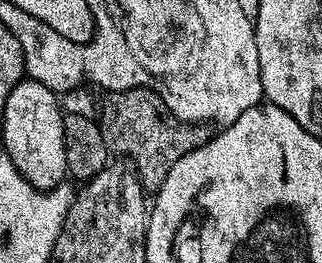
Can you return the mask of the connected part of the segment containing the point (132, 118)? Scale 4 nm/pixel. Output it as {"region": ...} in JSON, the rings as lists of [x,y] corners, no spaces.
{"region":[[[129,88],[119,92],[110,92],[107,100],[101,101],[96,112],[100,130],[104,134],[104,142],[111,153],[119,152],[119,157],[132,162],[147,193],[154,194],[160,186],[164,186],[164,178],[168,178],[168,170],[201,144],[210,141],[212,132],[204,124],[187,124],[177,120],[168,110],[166,103],[150,88]]]}

